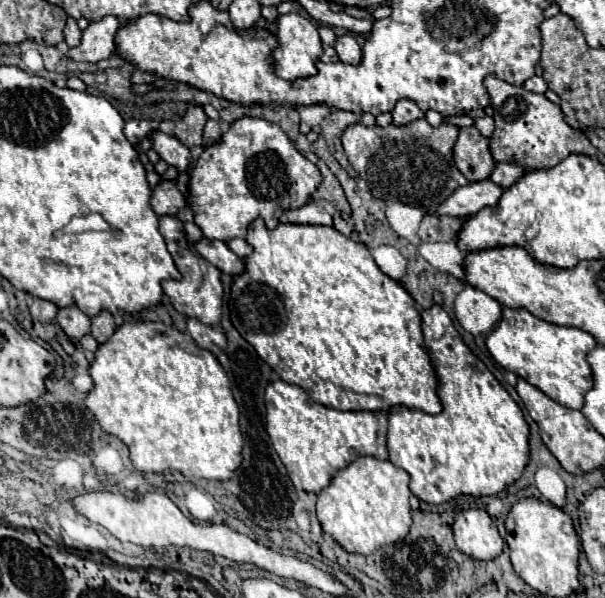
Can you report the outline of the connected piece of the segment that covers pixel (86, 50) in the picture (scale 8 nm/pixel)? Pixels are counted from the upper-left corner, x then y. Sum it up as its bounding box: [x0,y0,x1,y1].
[64,16,120,62]

